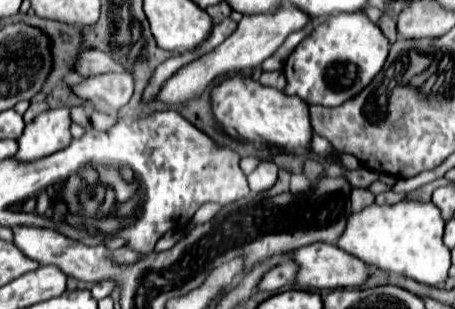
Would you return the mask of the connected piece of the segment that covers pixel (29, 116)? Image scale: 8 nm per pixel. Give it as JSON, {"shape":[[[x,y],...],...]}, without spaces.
{"shape":[[[34,101],[34,103],[30,103],[28,111],[24,113],[24,123],[30,123],[34,117],[38,117],[40,113],[44,113],[46,109],[48,109],[46,101]]]}

